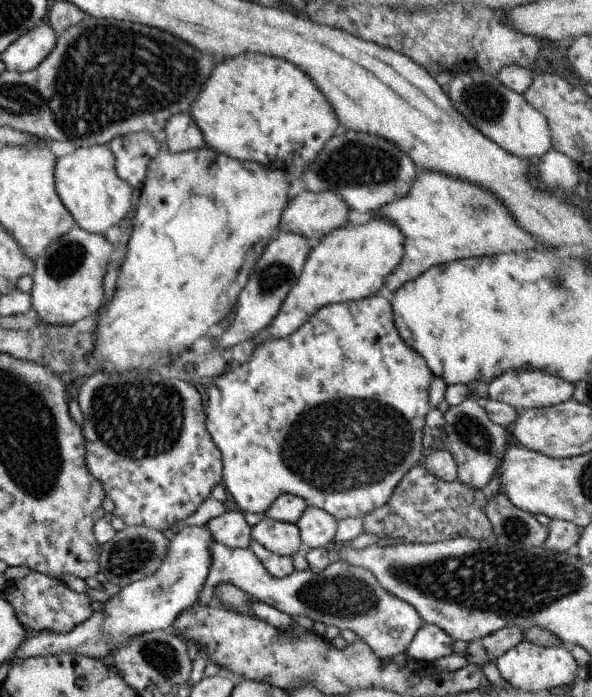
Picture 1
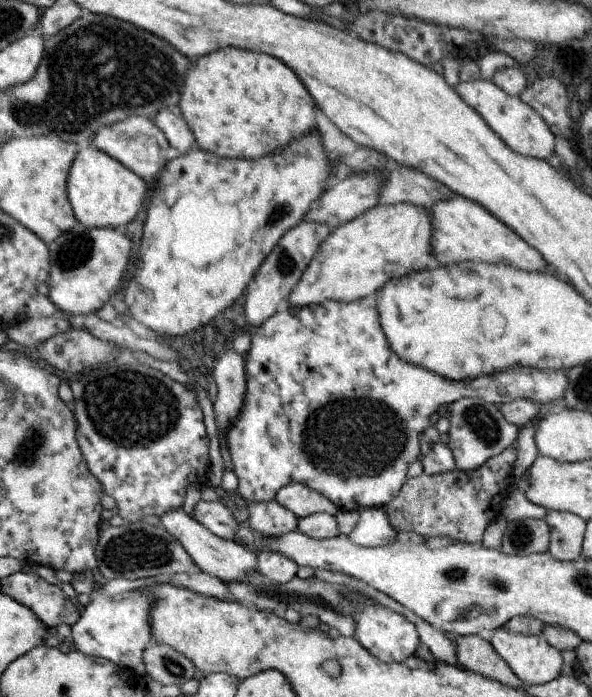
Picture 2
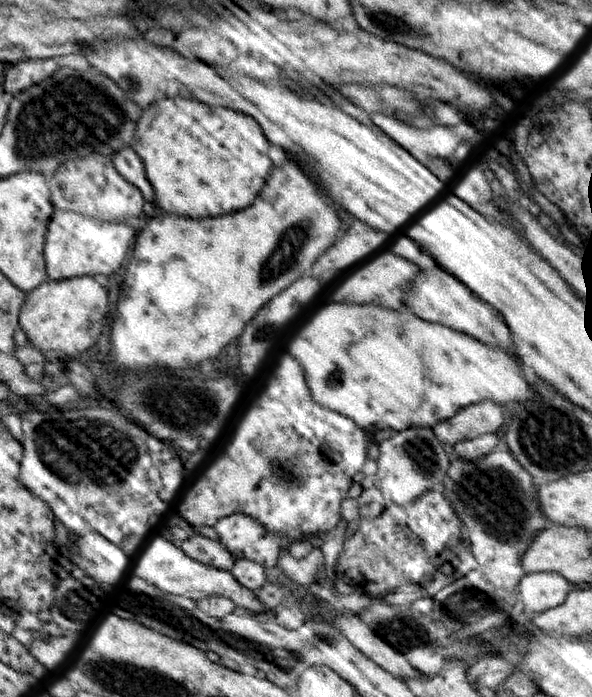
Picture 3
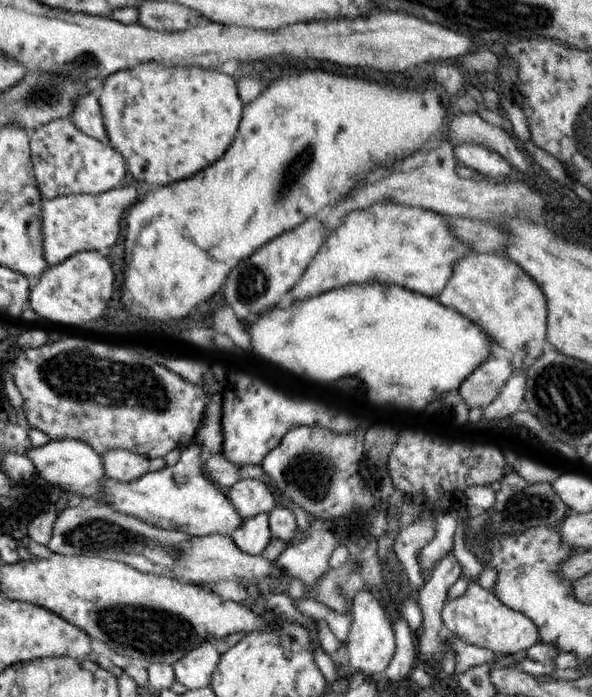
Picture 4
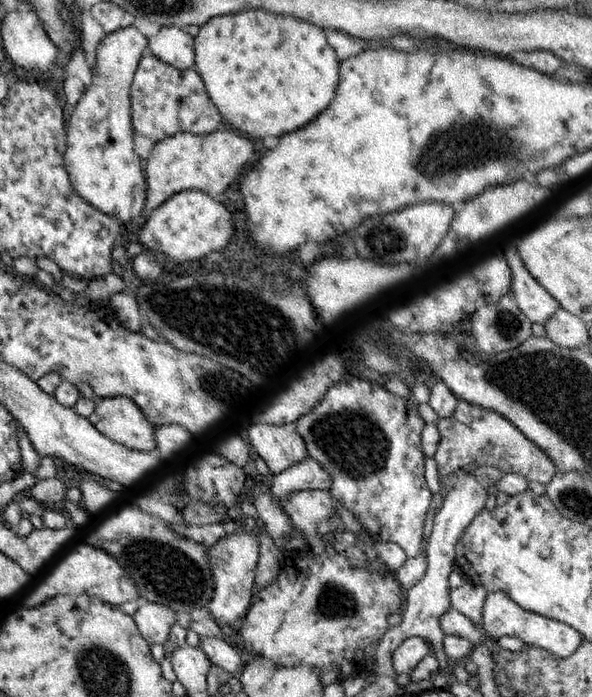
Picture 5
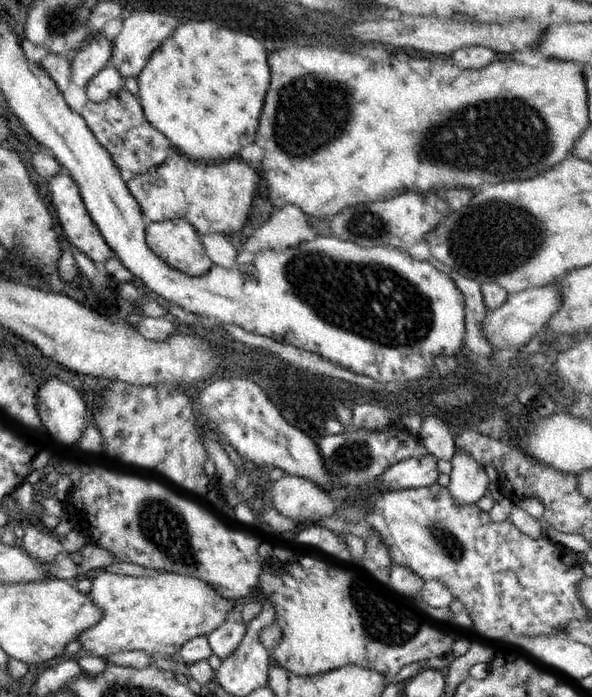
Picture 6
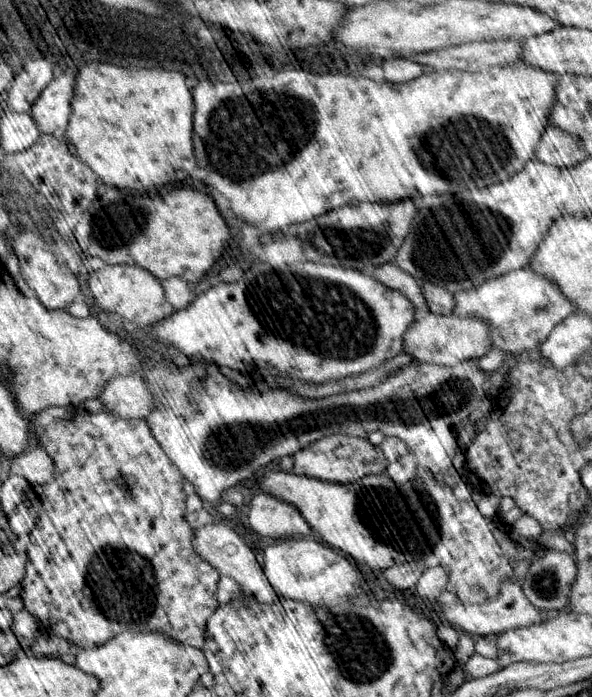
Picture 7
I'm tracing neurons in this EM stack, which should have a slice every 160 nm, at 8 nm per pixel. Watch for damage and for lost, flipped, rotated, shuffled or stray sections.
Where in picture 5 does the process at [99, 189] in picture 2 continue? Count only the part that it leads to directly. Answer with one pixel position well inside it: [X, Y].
[185, 162]

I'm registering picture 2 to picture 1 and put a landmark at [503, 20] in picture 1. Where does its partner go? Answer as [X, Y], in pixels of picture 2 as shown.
[503, 20]

